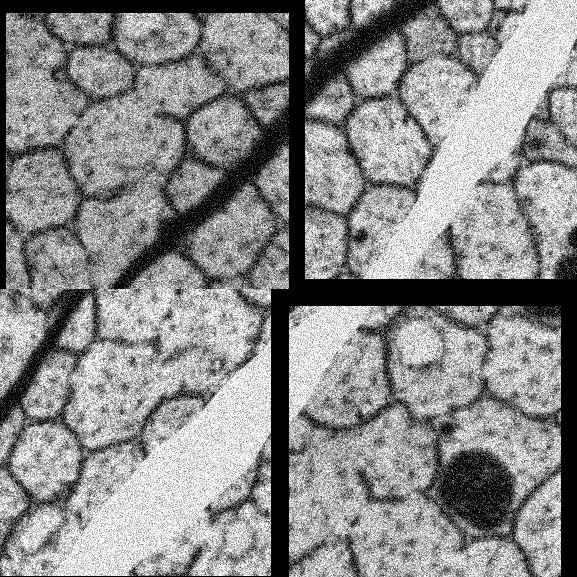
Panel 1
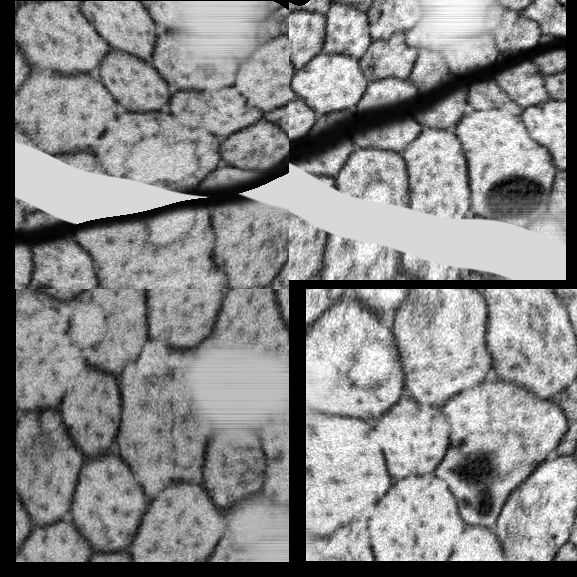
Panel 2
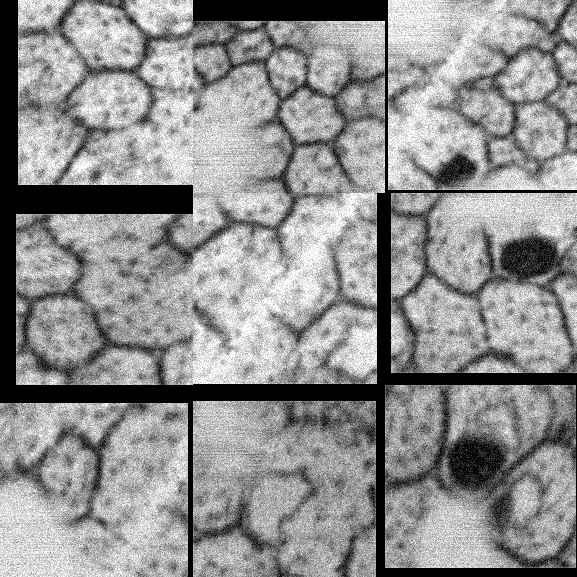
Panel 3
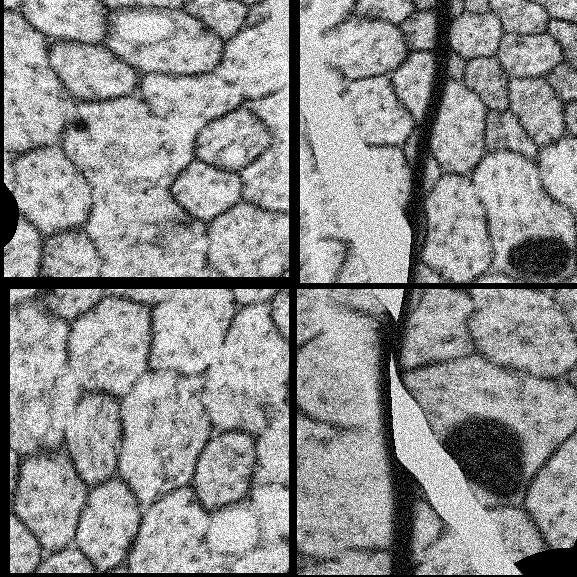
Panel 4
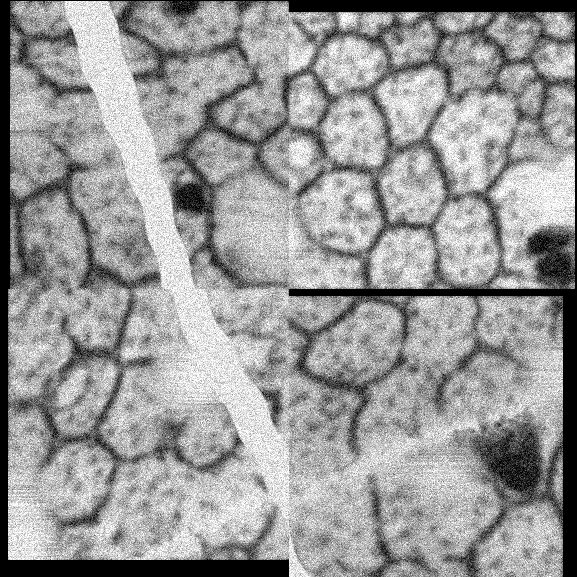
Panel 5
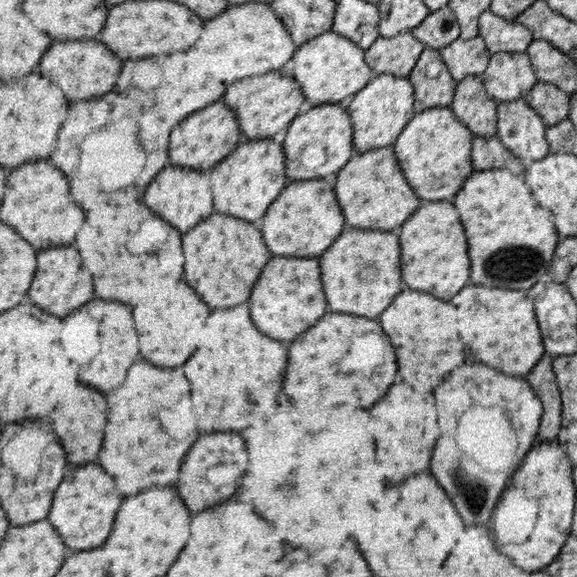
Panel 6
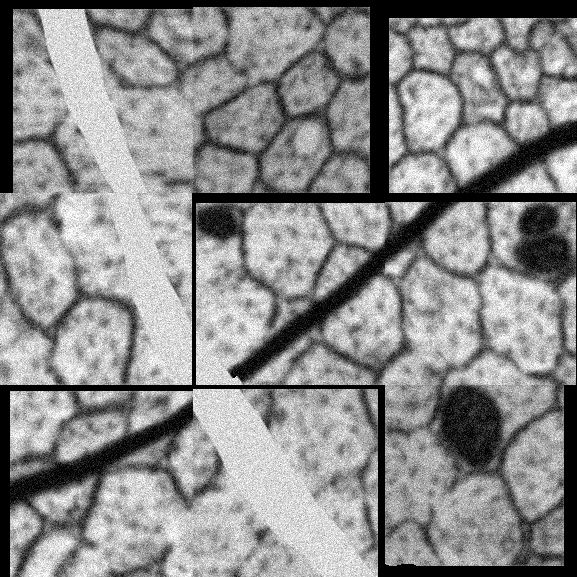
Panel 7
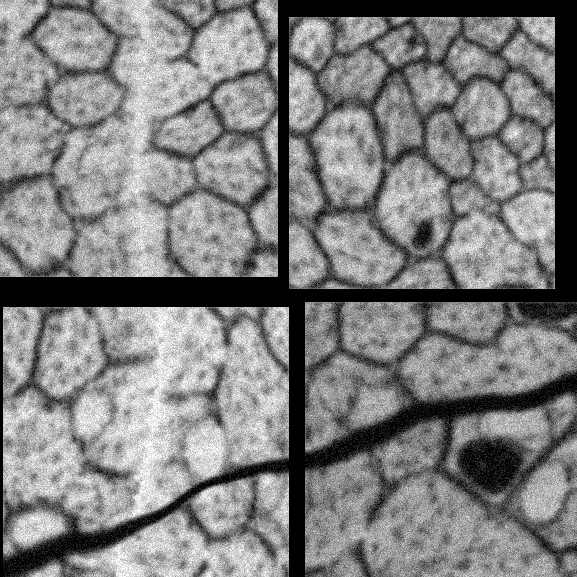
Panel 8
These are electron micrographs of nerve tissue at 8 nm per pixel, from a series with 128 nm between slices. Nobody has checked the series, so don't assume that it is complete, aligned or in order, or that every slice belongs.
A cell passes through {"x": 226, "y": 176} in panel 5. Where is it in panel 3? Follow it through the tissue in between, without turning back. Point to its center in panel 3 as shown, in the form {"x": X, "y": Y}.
{"x": 194, "y": 218}

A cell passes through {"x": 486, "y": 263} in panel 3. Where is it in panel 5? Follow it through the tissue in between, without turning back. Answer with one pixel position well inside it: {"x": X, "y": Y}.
{"x": 469, "y": 256}

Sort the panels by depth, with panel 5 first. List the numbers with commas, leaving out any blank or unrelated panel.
5, 7, 1, 4, 2, 6, 8, 3

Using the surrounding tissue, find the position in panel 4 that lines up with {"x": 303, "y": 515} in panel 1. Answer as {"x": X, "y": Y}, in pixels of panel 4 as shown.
{"x": 325, "y": 509}

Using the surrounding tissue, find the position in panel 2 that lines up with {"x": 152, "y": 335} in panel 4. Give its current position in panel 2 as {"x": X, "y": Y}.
{"x": 149, "y": 306}

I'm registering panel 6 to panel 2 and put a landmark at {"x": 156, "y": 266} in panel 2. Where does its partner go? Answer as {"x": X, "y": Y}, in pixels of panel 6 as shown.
{"x": 143, "y": 274}

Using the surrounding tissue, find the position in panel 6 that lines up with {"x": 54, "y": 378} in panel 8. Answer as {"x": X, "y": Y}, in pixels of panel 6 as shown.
{"x": 45, "y": 304}

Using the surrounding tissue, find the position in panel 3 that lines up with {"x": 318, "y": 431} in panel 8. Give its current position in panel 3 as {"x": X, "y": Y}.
{"x": 306, "y": 375}

